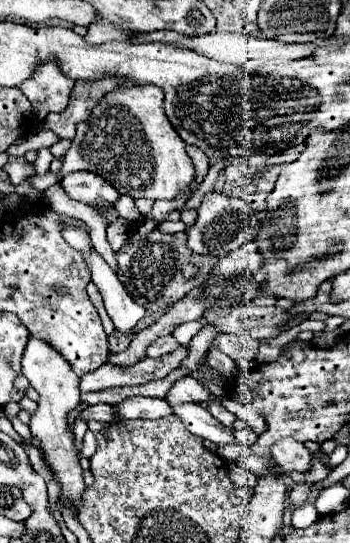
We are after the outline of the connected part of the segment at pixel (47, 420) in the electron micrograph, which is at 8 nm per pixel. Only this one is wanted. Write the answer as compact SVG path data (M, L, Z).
M28 337L28 345L22 357L22 375L30 381L30 385L40 393L38 399L38 411L32 415L30 421L30 431L34 437L38 437L42 441L42 451L46 457L46 463L52 469L52 475L56 477L56 481L62 487L60 497L66 501L72 501L74 509L78 505L80 493L84 491L84 481L82 481L82 467L78 463L78 453L74 449L72 443L72 431L66 425L66 415L70 409L74 409L80 401L80 377L72 371L70 363L66 363L66 359L62 359L62 355L58 355L58 351L54 351L54 347L50 347L50 343L44 343L42 339L36 337Z

